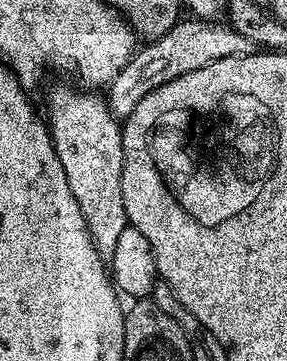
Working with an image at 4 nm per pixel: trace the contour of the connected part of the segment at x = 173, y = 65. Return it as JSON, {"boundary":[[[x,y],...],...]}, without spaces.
{"boundary":[[[193,16],[183,17],[164,36],[147,41],[143,48],[135,49],[134,55],[120,68],[118,75],[108,84],[108,101],[115,118],[124,120],[160,84],[168,84],[168,80],[176,80],[176,76],[184,76],[184,72],[192,72],[196,68],[204,68],[204,64],[212,64],[221,58],[231,58],[241,54],[253,54],[256,47],[248,36],[240,36],[234,27],[222,20],[207,20]]]}

